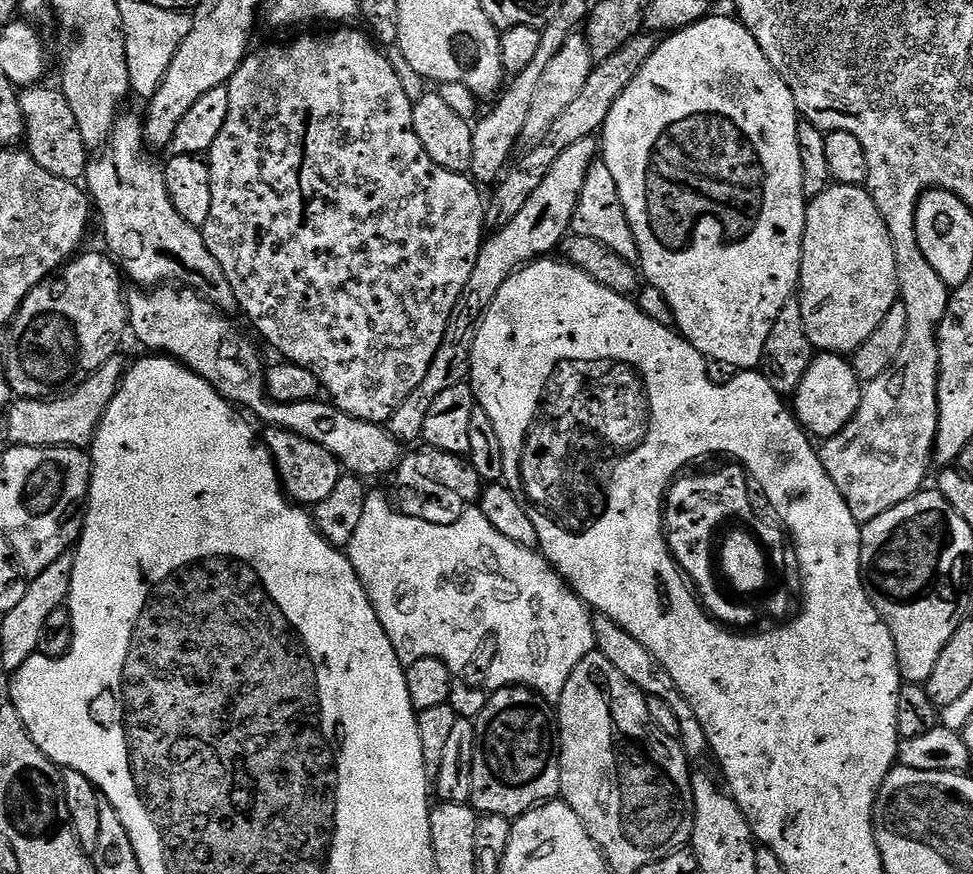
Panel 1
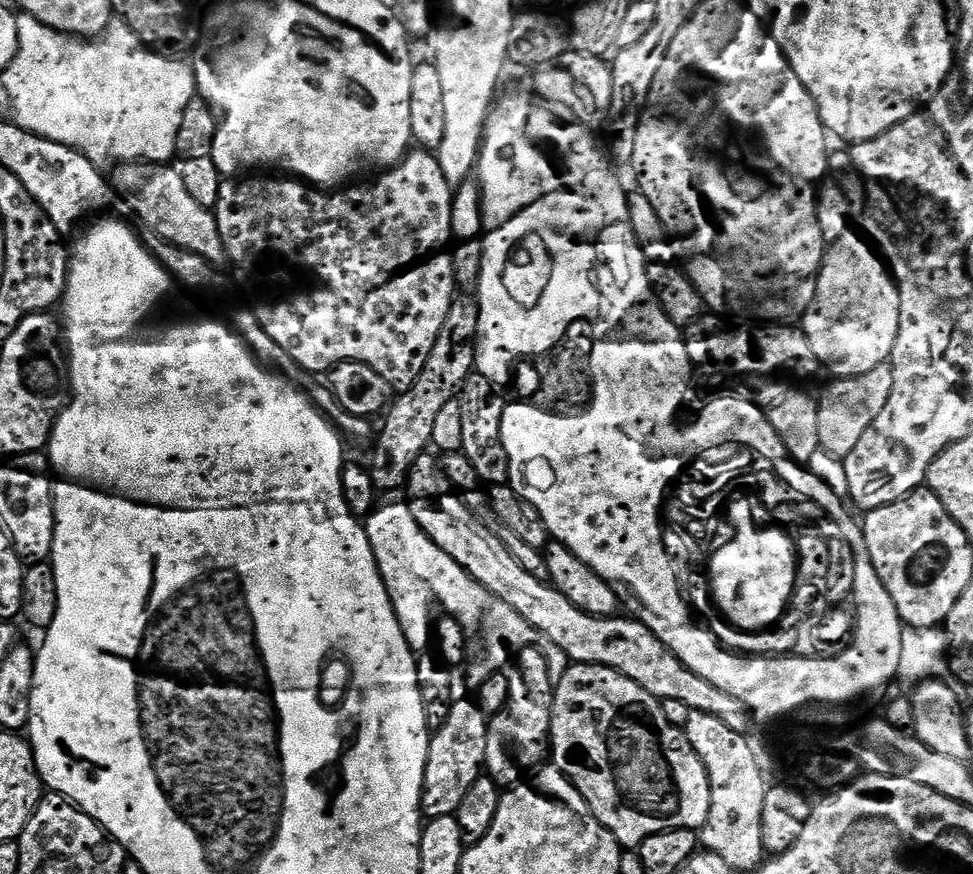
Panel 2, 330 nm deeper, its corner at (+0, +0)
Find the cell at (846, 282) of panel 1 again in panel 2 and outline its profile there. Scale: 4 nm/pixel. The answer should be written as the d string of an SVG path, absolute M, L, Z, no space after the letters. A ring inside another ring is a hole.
M850 230L827 245L820 274L816 277L816 293L808 311L803 313L802 331L814 350L817 361L824 364L836 378L867 374L874 366L891 361L894 342L898 338L900 321L900 292L892 273L879 251L859 231Z

